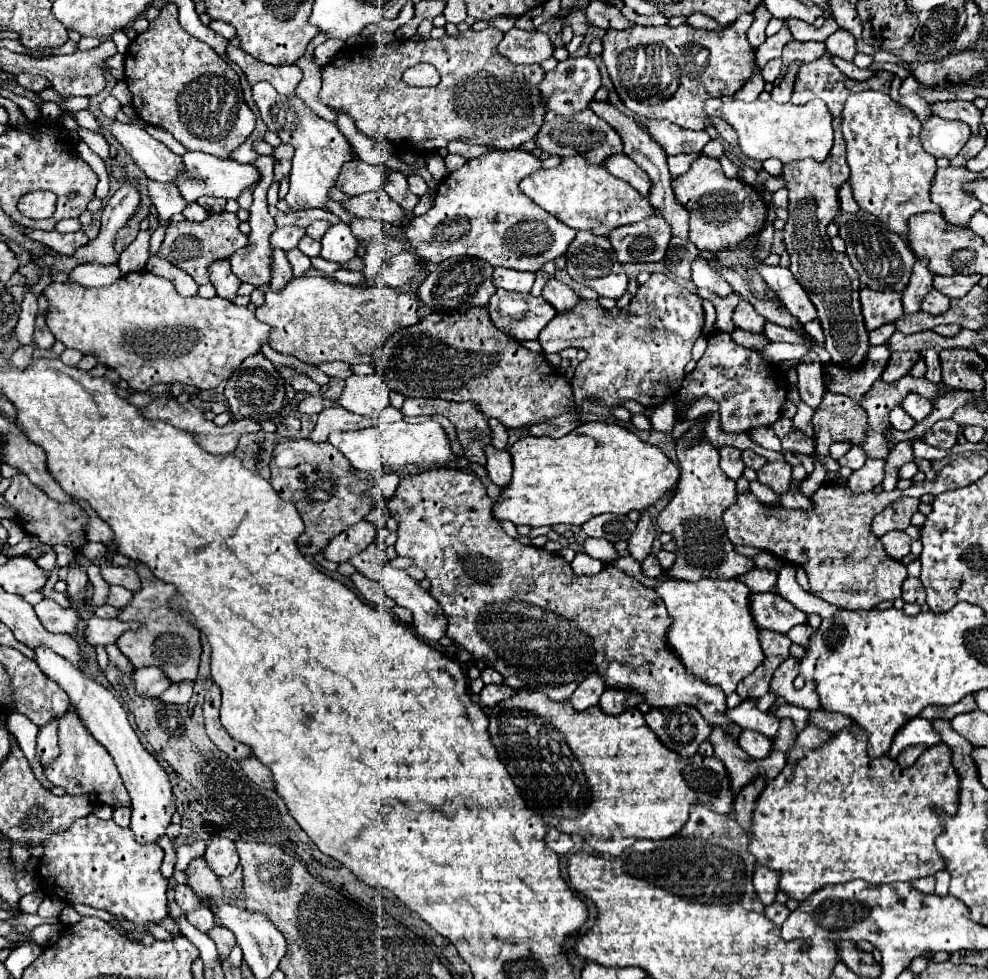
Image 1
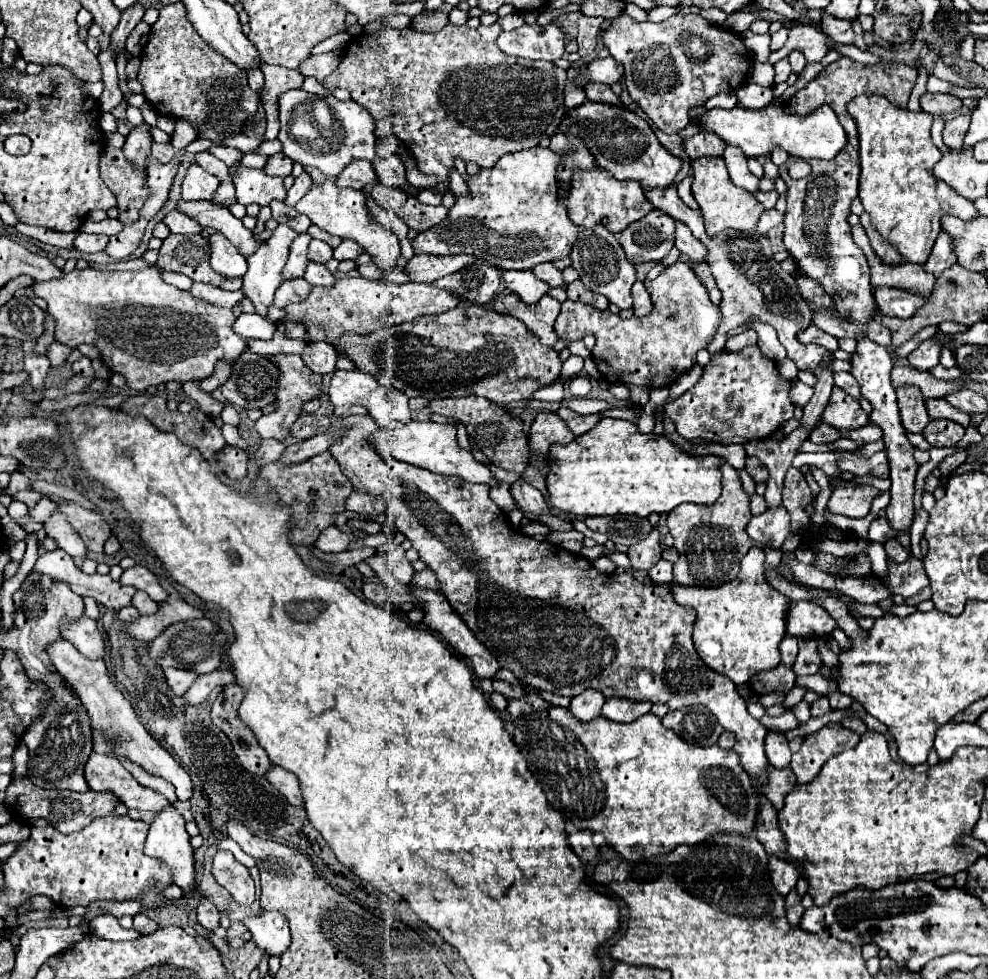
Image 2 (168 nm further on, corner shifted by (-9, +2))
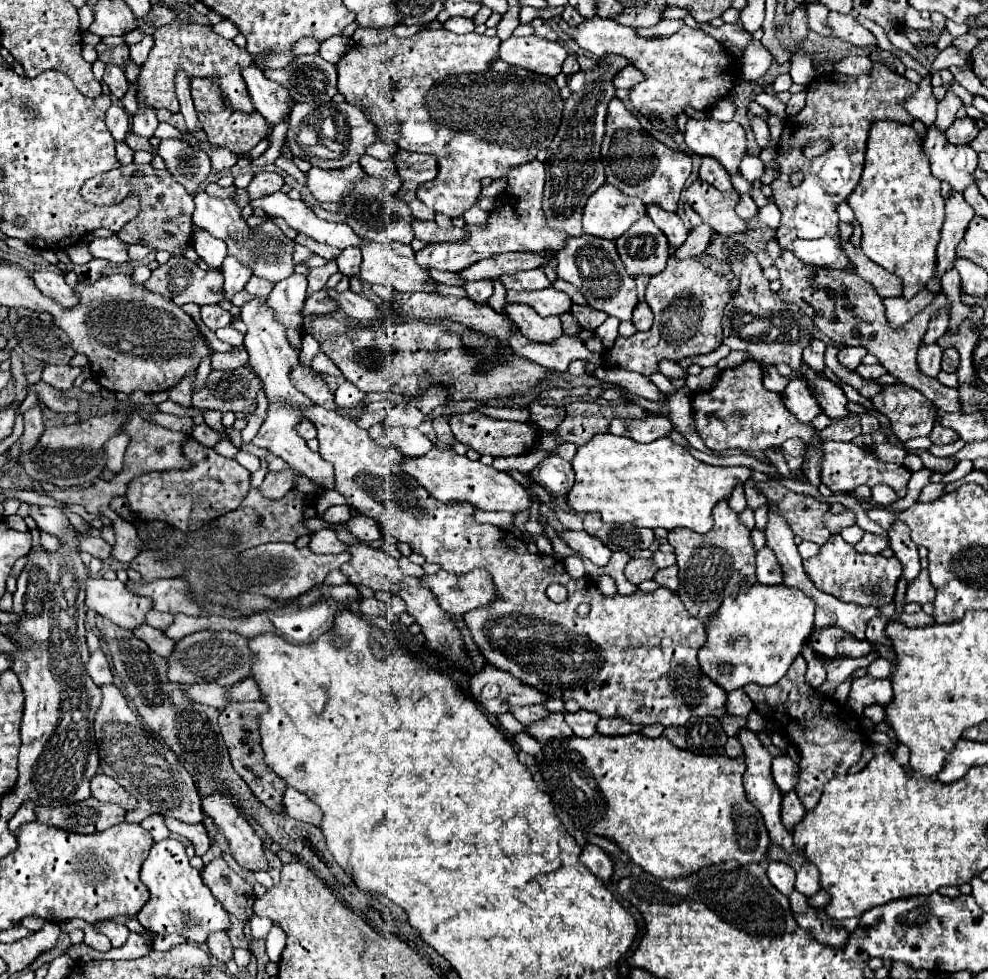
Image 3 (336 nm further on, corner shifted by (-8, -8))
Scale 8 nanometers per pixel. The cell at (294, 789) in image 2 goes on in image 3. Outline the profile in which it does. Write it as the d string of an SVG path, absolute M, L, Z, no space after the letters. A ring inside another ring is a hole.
M287 787L283 793L283 807L285 813L297 821L307 821L311 825L319 825L321 823L321 811L317 805L313 805L305 793Z

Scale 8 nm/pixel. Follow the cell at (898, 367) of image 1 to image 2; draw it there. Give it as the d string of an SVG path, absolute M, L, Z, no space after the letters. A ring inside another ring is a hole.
M928 339L928 341L922 341L922 345L908 355L908 361L912 367L920 371L928 371L940 363L940 351L942 347L936 341Z

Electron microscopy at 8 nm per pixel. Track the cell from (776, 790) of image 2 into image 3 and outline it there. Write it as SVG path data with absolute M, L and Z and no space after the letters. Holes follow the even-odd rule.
M789 791L783 795L783 803L781 803L781 821L785 825L787 831L793 831L797 819L801 819L801 815L805 815L805 807L799 801L799 797Z

